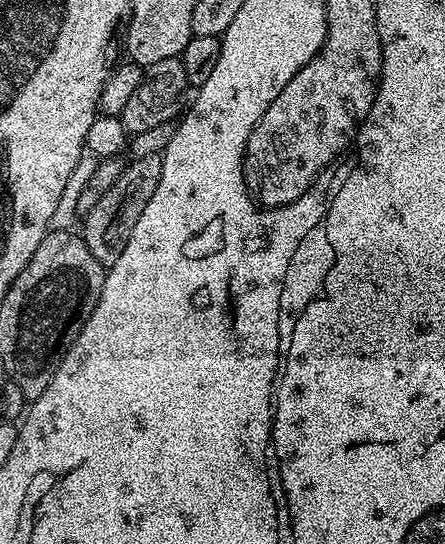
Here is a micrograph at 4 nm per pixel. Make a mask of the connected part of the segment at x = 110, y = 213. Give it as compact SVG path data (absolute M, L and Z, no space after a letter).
M162 155L131 160L124 167L121 178L109 186L105 198L101 198L101 202L82 217L81 235L85 246L89 246L89 254L93 254L97 262L109 266L121 258L121 250L125 250L125 242L129 242L129 234L133 234L133 226L137 226L141 210L149 206L149 198L153 198L153 190L157 190L157 182L161 182L162 165Z

